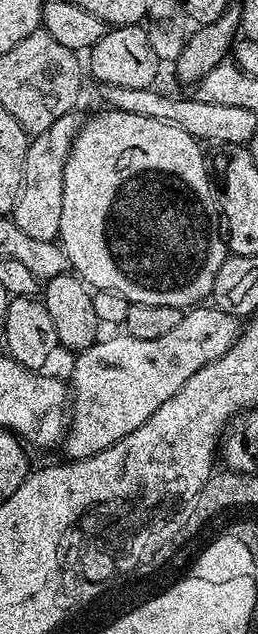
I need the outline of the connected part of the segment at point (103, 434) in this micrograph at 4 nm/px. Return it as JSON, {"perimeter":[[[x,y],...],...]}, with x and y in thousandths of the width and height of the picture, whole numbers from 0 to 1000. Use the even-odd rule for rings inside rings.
{"perimeter":[[[748,484],[678,509],[678,517],[651,528],[616,535],[523,535],[496,528],[422,532],[364,538],[353,547],[295,558],[298,571],[283,576],[283,607],[275,601],[275,650],[260,658],[260,675],[244,691],[244,710],[267,727],[318,727],[364,721],[384,711],[430,705],[461,692],[508,686],[523,674],[554,674],[771,579],[802,579],[849,566],[911,541],[926,524],[922,502],[880,497],[837,484]]]}

